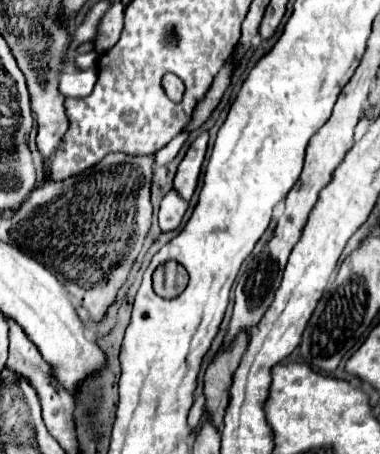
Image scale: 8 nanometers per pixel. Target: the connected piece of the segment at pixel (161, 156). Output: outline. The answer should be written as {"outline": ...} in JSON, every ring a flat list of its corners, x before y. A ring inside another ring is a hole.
{"outline":[[177,135,173,141,169,141,169,145,161,147,157,153,153,153,155,163,169,163,169,161,173,161,173,157,177,155,177,151,185,143,185,139,187,139,187,135]]}

